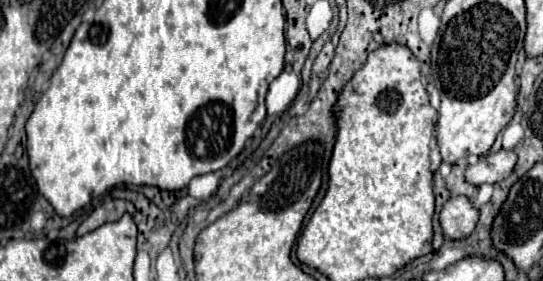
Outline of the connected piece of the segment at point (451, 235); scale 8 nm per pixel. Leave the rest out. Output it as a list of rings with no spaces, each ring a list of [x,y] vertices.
[[[466,196],[450,198],[440,210],[440,228],[446,240],[464,240],[478,222],[478,210]]]

